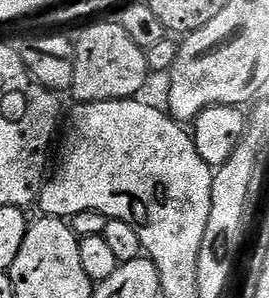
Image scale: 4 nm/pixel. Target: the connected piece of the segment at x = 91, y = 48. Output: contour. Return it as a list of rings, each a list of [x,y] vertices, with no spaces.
[[[109,19],[86,24],[81,38],[76,38],[75,41],[77,54],[73,60],[75,75],[71,93],[72,96],[77,96],[76,100],[81,103],[136,98],[140,94],[137,92],[144,87],[145,80],[150,80],[151,77],[144,49],[137,46],[135,39],[131,39],[131,35],[127,35],[127,31],[123,31],[123,27],[116,20],[105,20]]]

